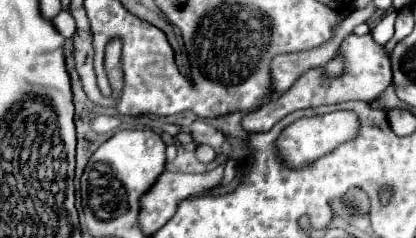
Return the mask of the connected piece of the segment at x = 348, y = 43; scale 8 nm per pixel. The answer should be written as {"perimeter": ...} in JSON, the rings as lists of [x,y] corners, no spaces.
{"perimeter":[[[348,35],[344,43],[340,45],[340,53],[346,59],[346,71],[348,75],[340,77],[326,77],[326,75],[302,75],[286,93],[282,93],[278,99],[262,105],[256,111],[250,111],[242,117],[242,129],[248,133],[262,133],[270,131],[282,117],[296,109],[304,107],[316,107],[316,105],[330,105],[330,103],[342,103],[348,99],[380,99],[386,87],[392,83],[392,71],[390,71],[390,59],[384,51],[384,47],[376,45],[370,35],[358,37]]]}

